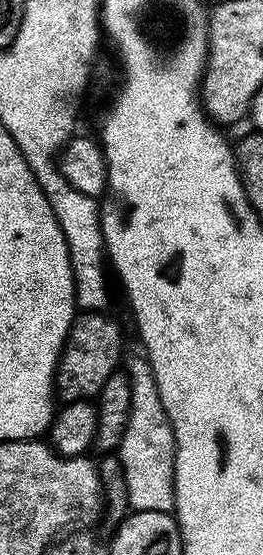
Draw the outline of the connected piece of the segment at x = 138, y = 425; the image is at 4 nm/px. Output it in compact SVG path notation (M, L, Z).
M147 366L128 369L132 399L128 427L116 456L122 461L124 479L128 479L130 509L140 513L174 513L174 432L160 403L158 388Z

